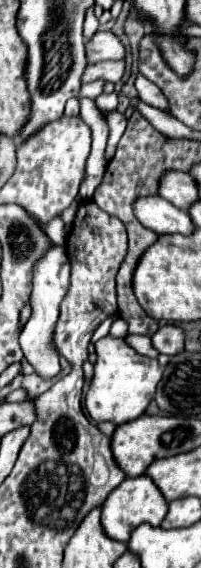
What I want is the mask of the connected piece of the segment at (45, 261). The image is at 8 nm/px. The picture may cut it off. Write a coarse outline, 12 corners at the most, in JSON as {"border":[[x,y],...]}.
{"border":[[52,246],[34,266],[32,316],[20,334],[36,374],[60,372],[54,350],[58,306],[70,262]]}

